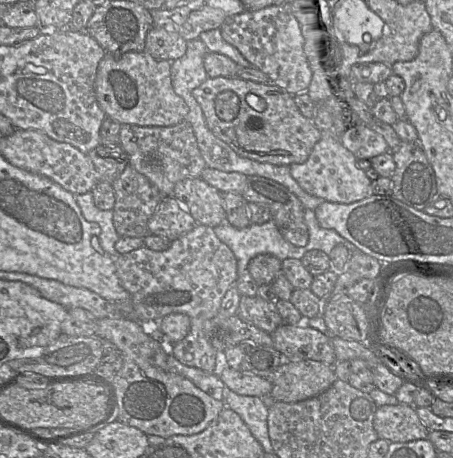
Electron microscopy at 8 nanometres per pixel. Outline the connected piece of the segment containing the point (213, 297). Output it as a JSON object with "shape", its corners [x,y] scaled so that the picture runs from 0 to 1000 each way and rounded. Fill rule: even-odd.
{"shape":[[[433,491],[426,502],[377,526],[360,548],[338,548],[322,537],[289,550],[265,555],[254,568],[256,594],[269,627],[285,640],[285,657],[238,662],[238,692],[267,692],[307,703],[327,731],[342,731],[349,703],[380,683],[400,683],[419,692],[419,723],[400,745],[371,753],[375,771],[402,795],[468,814],[477,797],[479,764],[459,740],[459,705],[481,683],[490,653],[525,607],[523,568],[510,544],[488,528],[470,498]]]}

